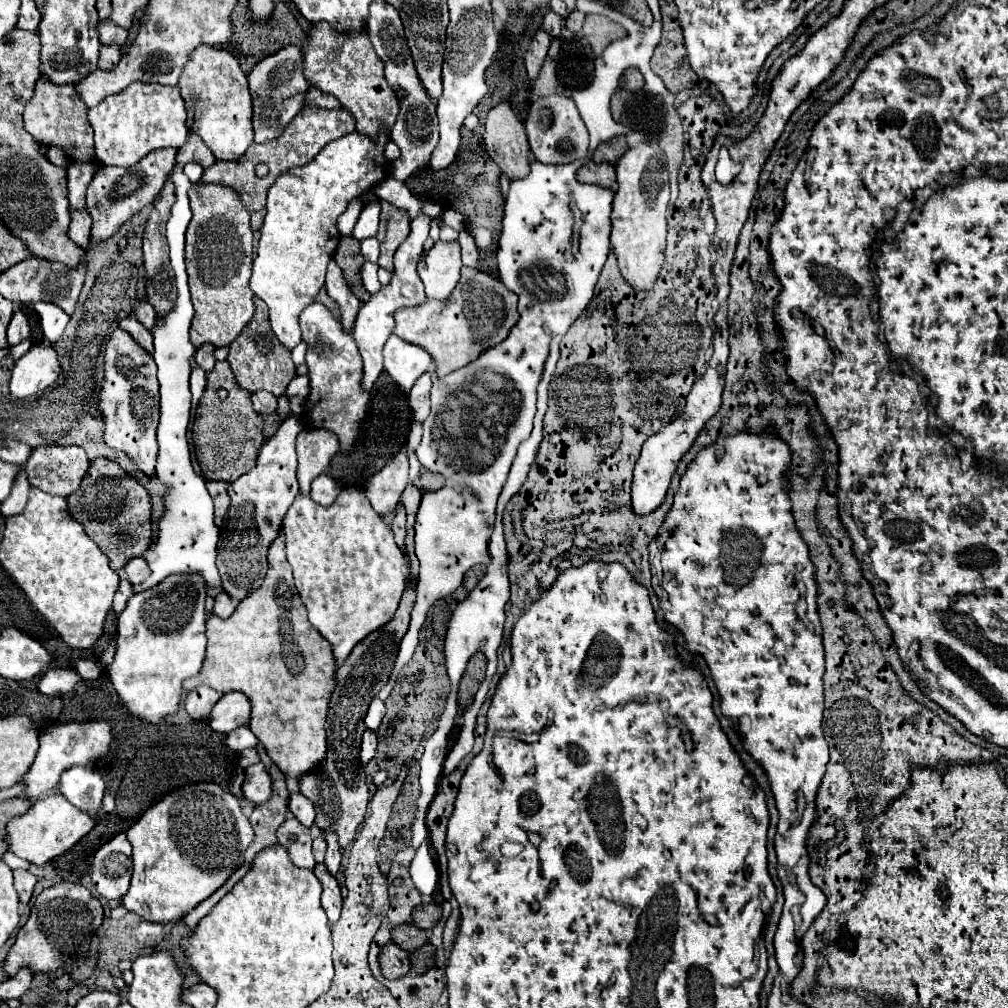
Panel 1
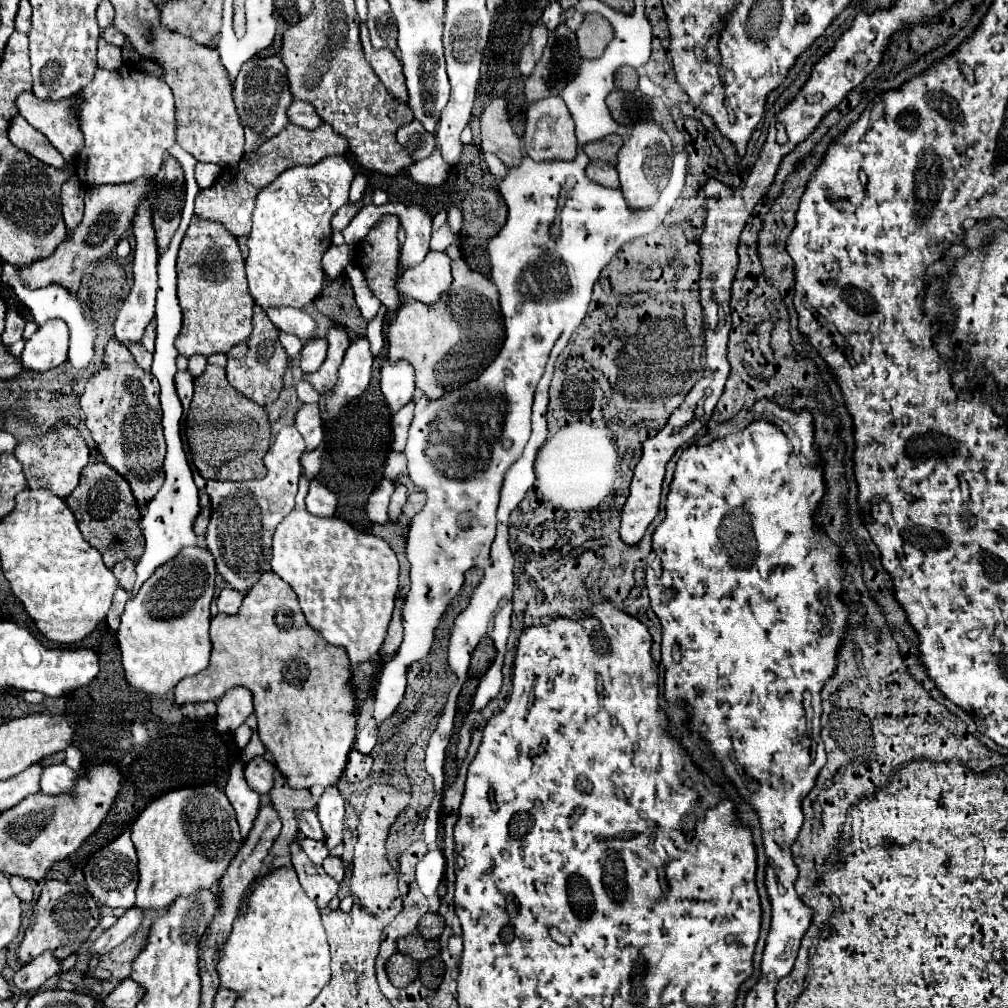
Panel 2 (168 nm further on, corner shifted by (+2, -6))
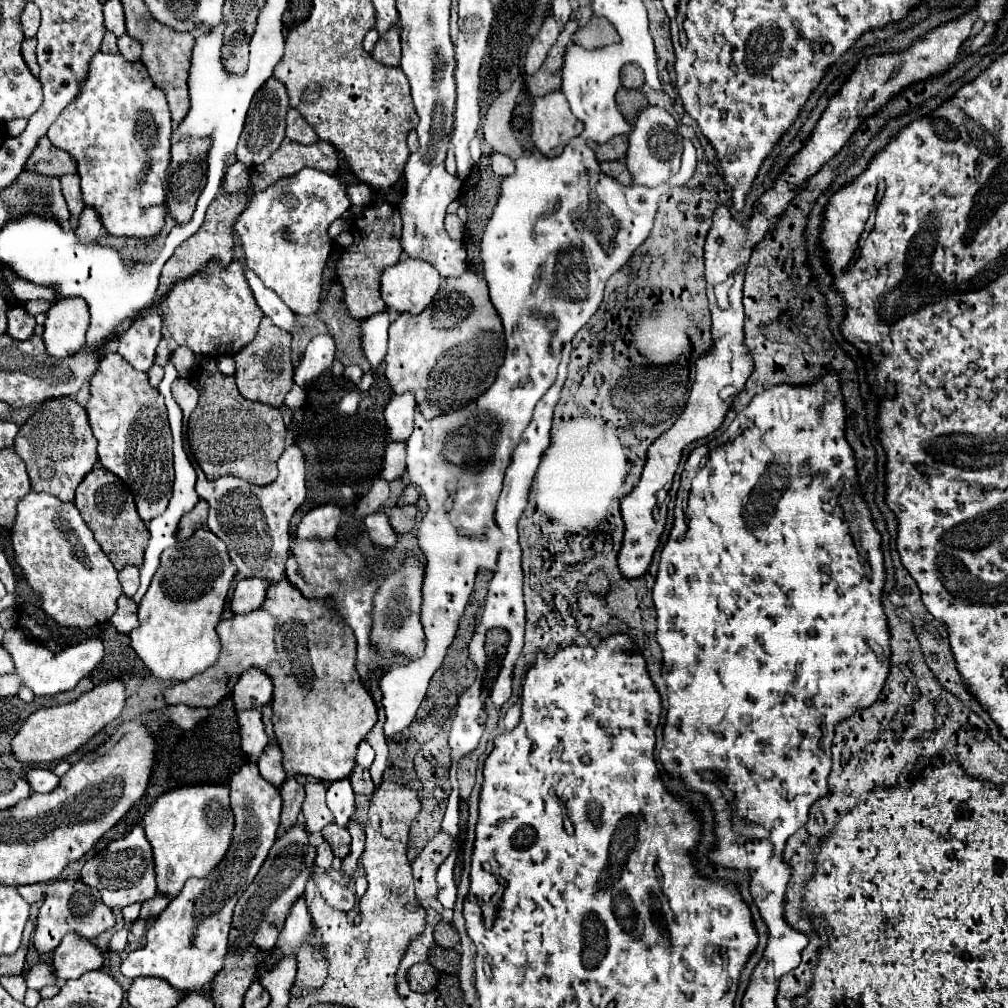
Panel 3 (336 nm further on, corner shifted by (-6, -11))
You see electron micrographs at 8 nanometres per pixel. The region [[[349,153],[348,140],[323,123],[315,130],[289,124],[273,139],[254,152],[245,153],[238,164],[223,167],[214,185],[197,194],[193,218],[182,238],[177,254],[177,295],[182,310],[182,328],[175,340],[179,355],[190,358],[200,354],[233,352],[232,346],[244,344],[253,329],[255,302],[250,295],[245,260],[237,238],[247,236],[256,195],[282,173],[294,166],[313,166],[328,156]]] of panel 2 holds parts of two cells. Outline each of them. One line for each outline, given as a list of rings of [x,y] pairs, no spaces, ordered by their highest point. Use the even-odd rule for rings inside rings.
[[[323,123],[315,130],[305,130],[289,124],[273,139],[268,140],[254,152],[245,153],[238,164],[223,167],[220,177],[214,185],[201,189],[197,194],[193,215],[203,220],[219,222],[229,230],[236,239],[247,236],[251,231],[251,221],[256,195],[271,184],[282,173],[294,166],[313,166],[328,156],[346,155],[349,153],[348,140],[334,132],[332,125]]]
[[[193,215],[182,238],[176,265],[177,295],[182,310],[182,328],[175,340],[179,355],[207,357],[231,353],[236,344],[242,346],[253,329],[255,302],[249,292],[245,260],[236,237],[219,222]]]

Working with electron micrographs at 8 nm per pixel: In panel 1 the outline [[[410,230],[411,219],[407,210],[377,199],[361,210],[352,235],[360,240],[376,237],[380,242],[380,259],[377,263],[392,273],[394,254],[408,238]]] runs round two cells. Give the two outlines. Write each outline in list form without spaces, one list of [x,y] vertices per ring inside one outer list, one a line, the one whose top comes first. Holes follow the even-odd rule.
[[[379,199],[373,201],[371,205],[367,205],[367,207],[363,208],[358,220],[356,221],[352,235],[360,240],[372,238],[372,236],[375,237],[379,230],[380,211],[381,200]]]
[[[381,200],[379,230],[375,236],[380,242],[380,259],[377,261],[380,267],[392,273],[394,254],[408,238],[410,230],[411,219],[408,211]]]

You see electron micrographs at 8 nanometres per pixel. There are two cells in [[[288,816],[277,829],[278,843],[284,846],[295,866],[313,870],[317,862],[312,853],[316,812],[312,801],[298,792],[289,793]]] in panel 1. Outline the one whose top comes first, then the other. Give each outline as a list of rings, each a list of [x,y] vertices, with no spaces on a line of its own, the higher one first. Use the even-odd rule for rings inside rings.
[[[298,792],[289,793],[288,814],[294,815],[303,826],[313,828],[316,812],[312,801]]]
[[[288,814],[278,827],[276,837],[295,866],[313,870],[317,864],[312,853],[314,834],[313,828],[303,826],[294,815]]]

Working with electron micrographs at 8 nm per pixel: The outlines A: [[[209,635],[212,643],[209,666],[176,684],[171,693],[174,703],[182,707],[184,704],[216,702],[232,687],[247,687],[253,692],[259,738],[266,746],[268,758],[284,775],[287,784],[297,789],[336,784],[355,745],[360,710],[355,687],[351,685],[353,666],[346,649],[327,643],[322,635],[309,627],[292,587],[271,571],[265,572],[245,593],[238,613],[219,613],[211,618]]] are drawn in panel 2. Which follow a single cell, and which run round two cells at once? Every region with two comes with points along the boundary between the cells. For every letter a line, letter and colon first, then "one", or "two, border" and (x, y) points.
A: one

